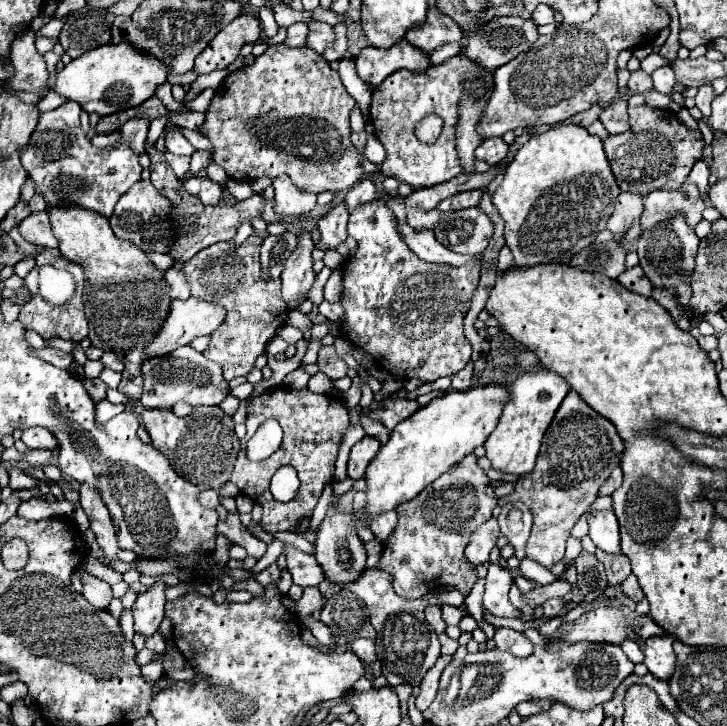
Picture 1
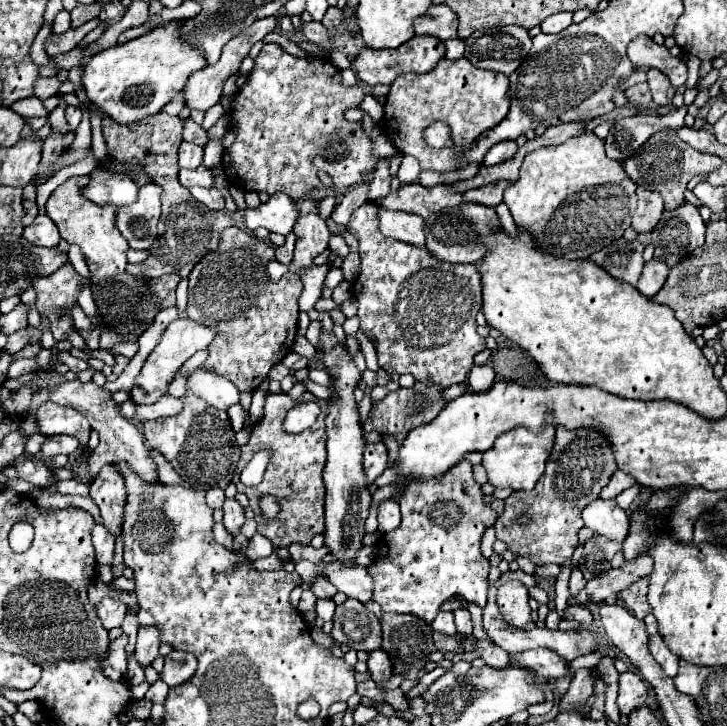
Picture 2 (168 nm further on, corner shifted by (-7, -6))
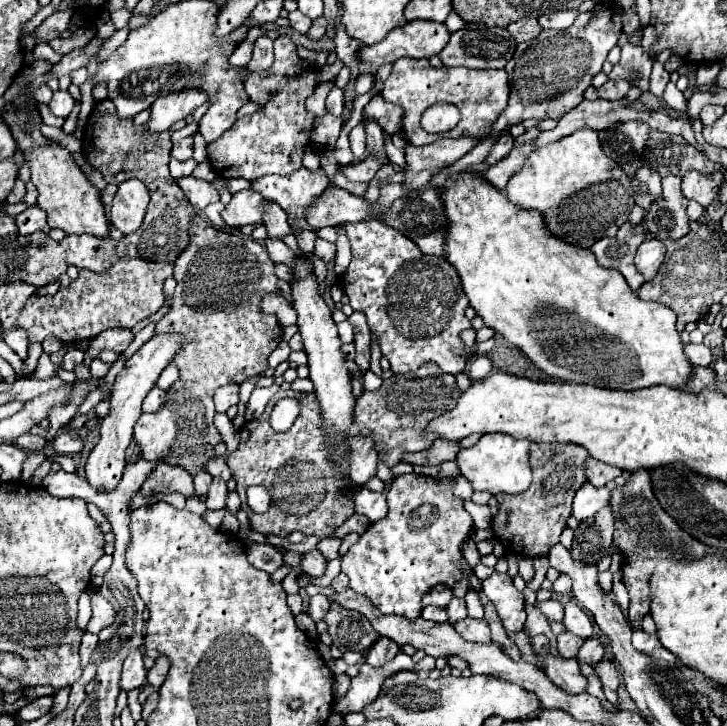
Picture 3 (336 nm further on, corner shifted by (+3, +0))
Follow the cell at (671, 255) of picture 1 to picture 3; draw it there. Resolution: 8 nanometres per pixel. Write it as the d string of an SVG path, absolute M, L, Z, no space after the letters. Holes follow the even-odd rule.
M669 175L663 179L663 195L651 205L649 213L645 213L643 225L647 231L653 231L659 241L677 241L689 233L687 199L681 193L681 177Z

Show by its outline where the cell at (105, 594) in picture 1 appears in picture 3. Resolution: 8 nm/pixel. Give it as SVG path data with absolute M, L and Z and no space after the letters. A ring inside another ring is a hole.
M101 593L91 595L91 607L93 607L93 615L87 623L87 631L89 633L99 633L101 629L105 629L107 625L113 623L115 609L111 607L109 601L105 601L105 597L101 597Z

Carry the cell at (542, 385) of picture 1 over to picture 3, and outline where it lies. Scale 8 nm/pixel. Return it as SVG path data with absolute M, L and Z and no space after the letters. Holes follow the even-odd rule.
M489 433L481 437L473 447L461 449L457 453L457 465L461 475L467 477L475 491L497 493L523 493L531 483L529 467L529 439L515 439L501 433Z

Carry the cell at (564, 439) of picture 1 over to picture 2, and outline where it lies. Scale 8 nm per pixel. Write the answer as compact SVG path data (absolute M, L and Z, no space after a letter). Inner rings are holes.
M565 427L557 429L555 447L547 461L545 475L539 479L533 491L513 491L505 499L505 513L497 519L495 531L497 539L505 541L507 547L521 555L529 557L535 565L557 563L563 565L575 547L579 545L577 533L583 527L581 511L587 503L599 499L599 491L607 485L615 471L615 459L609 443L591 429L567 431ZM563 483L563 491L561 485ZM527 515L531 519L529 527L521 527L519 517Z

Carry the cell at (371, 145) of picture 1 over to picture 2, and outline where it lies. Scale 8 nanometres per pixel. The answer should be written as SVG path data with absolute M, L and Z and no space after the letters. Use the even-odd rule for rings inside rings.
M265 43L255 59L255 69L249 75L249 81L243 89L237 93L237 101L231 109L233 127L237 129L235 143L226 149L222 159L223 172L227 181L237 185L239 189L247 191L265 191L269 195L273 193L285 193L293 199L303 199L309 195L313 187L319 189L319 199L327 197L325 185L319 181L317 171L323 169L331 175L337 197L343 195L351 185L357 185L365 181L371 171L375 169L375 163L379 159L373 159L371 155L371 139L363 131L361 123L347 121L343 117L345 109L359 107L365 97L365 91L361 87L343 87L341 85L341 71L331 65L329 59L319 57L293 57L281 45L277 43Z

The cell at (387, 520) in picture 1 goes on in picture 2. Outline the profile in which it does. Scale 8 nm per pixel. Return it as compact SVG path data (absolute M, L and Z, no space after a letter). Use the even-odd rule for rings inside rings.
M395 499L381 501L377 505L377 521L379 521L379 533L385 535L387 531L393 531L401 523L401 513L399 513L399 503Z

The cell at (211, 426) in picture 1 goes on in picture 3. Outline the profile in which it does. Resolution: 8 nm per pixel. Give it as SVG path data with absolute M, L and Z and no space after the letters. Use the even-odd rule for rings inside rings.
M193 217L189 233L193 241L175 261L173 277L177 279L177 289L173 293L173 305L155 327L155 333L177 331L187 339L185 347L173 359L181 375L169 387L163 407L157 413L143 413L137 419L133 437L141 447L143 459L147 461L161 459L163 463L179 465L189 475L193 475L197 471L205 471L207 461L215 457L215 445L221 443L221 435L215 429L213 421L216 413L213 407L213 391L221 385L241 384L263 373L267 369L267 357L281 341L277 317L261 313L261 297L269 293L279 293L281 289L277 285L279 279L275 275L275 265L271 267L271 259L267 255L263 241L259 243L251 237L233 235L229 231L217 229L205 217Z

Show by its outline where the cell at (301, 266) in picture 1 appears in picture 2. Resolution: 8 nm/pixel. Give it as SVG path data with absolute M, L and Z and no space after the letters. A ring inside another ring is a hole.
M307 197L295 201L295 207L299 211L299 217L293 229L293 233L297 235L297 243L295 243L295 257L289 265L291 271L311 267L313 259L327 249L331 237L325 219L319 215L319 201Z

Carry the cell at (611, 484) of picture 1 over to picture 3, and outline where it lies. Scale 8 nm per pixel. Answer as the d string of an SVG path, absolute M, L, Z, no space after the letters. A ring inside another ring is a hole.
M593 457L587 459L587 479L591 485L595 487L605 487L609 481L613 481L615 477L621 475L621 469L617 467L611 467L611 465L605 465Z

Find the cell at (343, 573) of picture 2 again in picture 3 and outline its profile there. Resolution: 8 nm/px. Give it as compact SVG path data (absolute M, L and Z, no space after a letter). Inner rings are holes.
M311 551L303 555L303 573L311 575L311 577L323 577L327 571L327 559L319 553L319 551Z

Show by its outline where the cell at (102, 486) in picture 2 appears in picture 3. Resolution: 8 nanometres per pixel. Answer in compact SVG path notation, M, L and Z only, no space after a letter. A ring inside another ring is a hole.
M159 333L153 335L147 343L141 345L141 349L127 361L125 369L117 375L113 383L113 393L111 393L111 413L103 419L101 423L101 439L89 453L89 459L85 463L85 475L89 485L101 491L113 489L123 475L125 469L125 457L127 457L127 447L133 437L133 425L141 415L141 403L145 395L155 387L161 371L167 367L167 363L173 361L175 353L185 345L185 339L177 333Z

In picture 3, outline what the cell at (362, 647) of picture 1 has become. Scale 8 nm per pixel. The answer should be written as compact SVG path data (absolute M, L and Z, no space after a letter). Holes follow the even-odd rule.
M381 637L367 653L367 663L373 667L381 667L387 661L391 661L399 651L399 645L395 641L389 641L387 637Z

